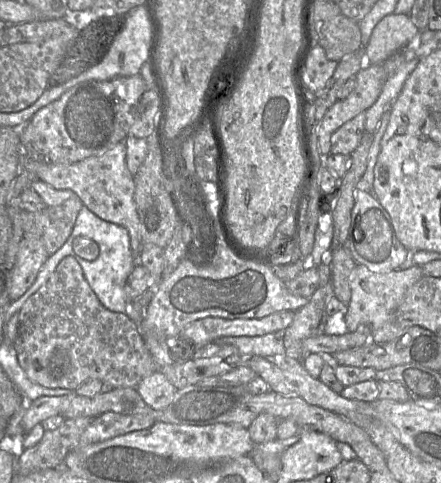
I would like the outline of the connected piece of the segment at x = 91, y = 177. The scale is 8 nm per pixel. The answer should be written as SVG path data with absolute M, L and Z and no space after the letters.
M119 142L104 154L99 156L90 156L73 164L57 164L45 162L45 160L35 160L29 157L22 157L22 148L20 155L21 168L33 172L37 179L48 183L56 189L72 190L90 211L101 219L124 227L130 237L130 247L134 254L136 263L142 247L142 241L139 231L139 217L134 200L135 182L134 176L128 170L126 164L126 145L125 142Z

